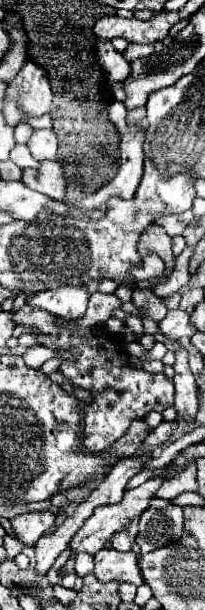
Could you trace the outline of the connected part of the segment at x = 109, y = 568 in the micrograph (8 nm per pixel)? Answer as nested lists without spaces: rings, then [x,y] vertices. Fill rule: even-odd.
[[[103,549],[93,555],[95,559],[95,577],[101,579],[103,583],[107,581],[127,581],[133,585],[143,585],[143,577],[137,565],[137,555],[135,553],[119,553],[115,549]]]

